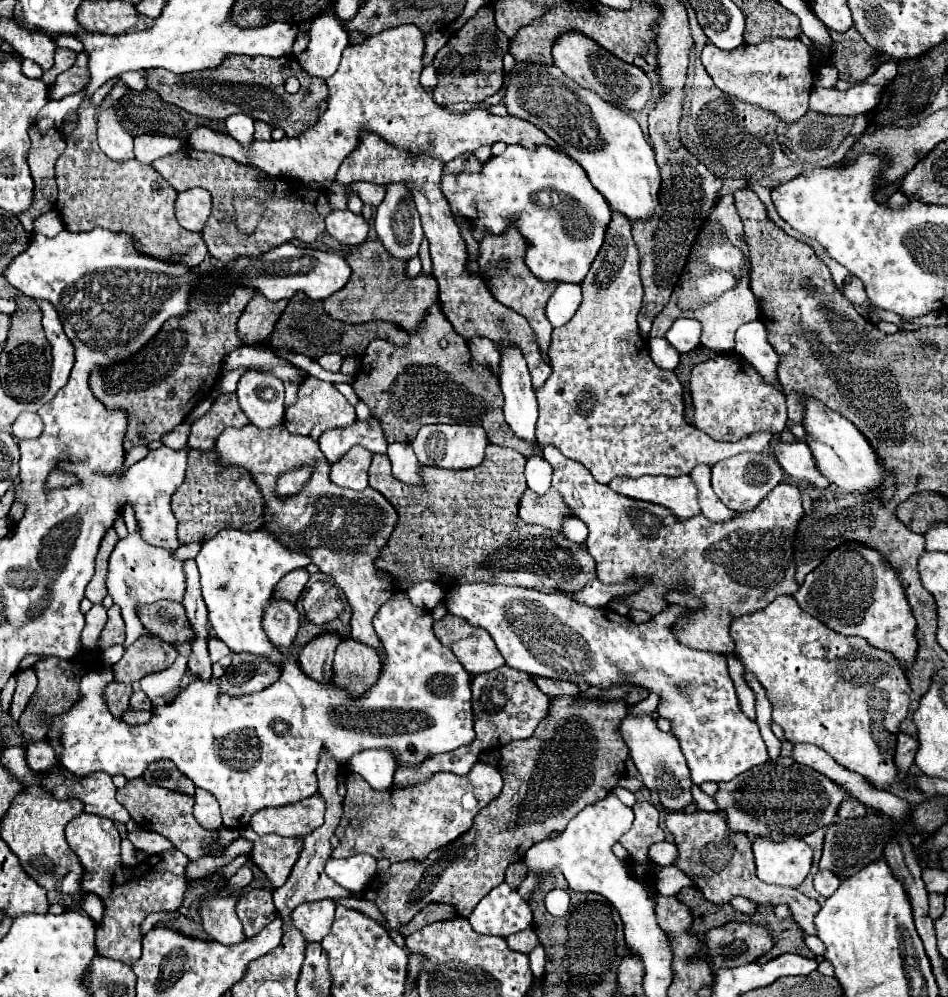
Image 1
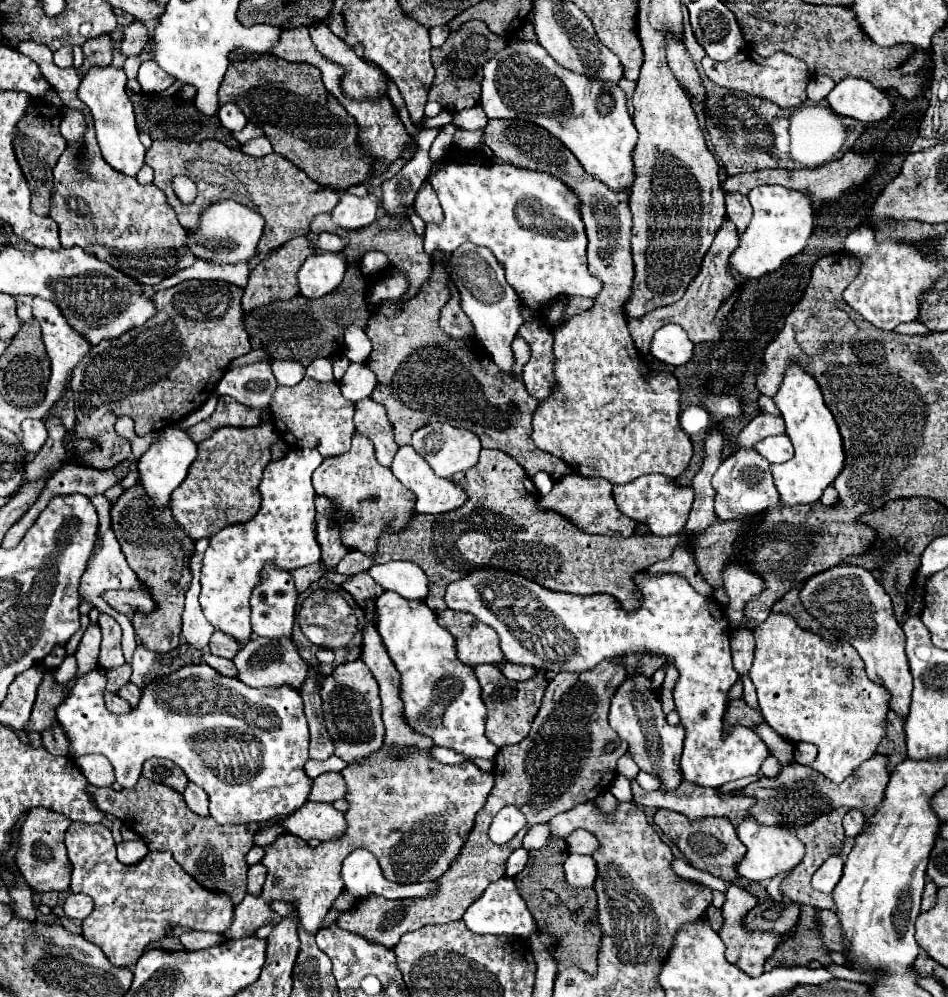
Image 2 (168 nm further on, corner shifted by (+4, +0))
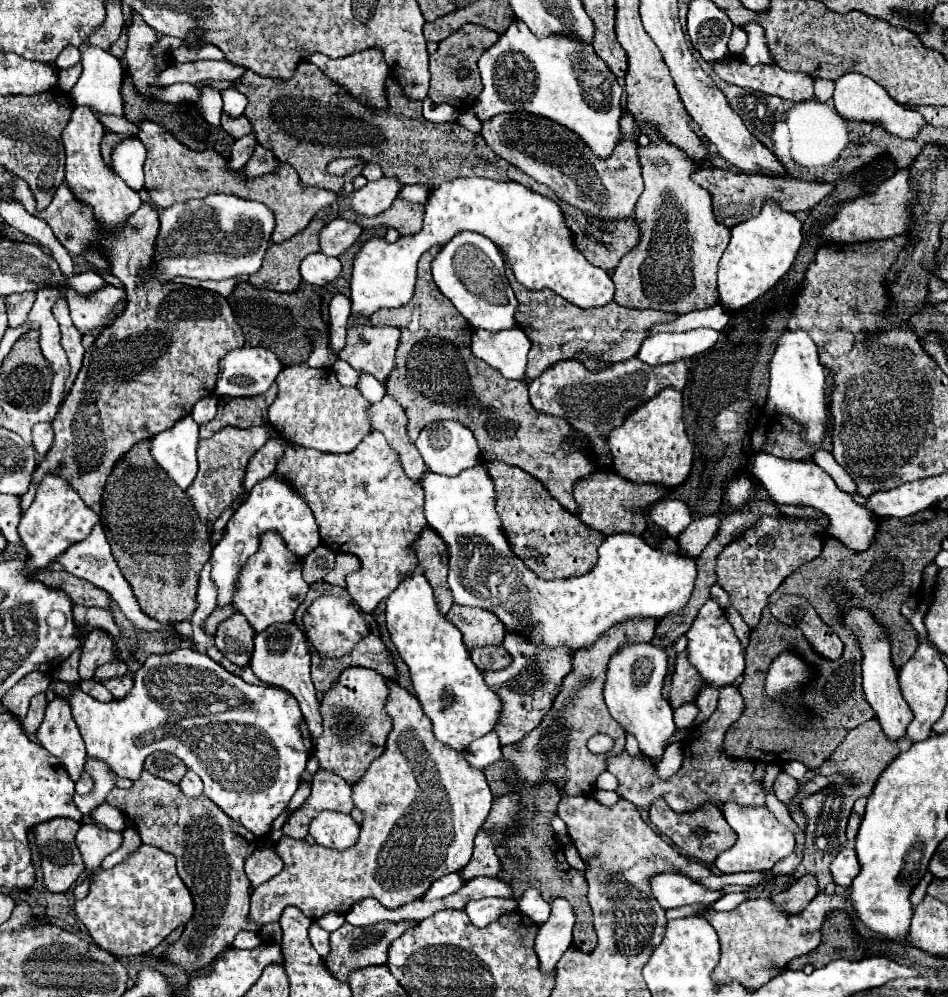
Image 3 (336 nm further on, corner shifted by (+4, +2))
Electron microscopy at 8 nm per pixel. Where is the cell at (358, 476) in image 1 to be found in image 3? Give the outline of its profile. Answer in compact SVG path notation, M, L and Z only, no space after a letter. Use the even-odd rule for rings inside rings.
M370 431L354 451L344 455L288 447L276 471L288 475L292 485L308 499L322 543L332 551L358 557L362 567L346 577L346 589L364 613L374 611L398 587L400 575L414 571L418 565L408 545L426 527L420 483L404 475L396 453L388 447L384 435L376 431Z

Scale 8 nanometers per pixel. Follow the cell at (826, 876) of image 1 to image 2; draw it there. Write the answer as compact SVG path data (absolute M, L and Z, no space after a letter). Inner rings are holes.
M832 855L826 859L826 863L814 873L812 877L812 887L824 893L832 893L832 889L838 885L842 877L842 867L844 867L844 857L842 855Z

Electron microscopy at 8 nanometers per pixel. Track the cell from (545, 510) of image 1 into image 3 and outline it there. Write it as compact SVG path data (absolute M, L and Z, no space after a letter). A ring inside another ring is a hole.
M596 471L588 477L582 477L574 483L572 495L578 503L578 519L590 525L592 529L600 531L602 535L616 535L616 533L632 533L640 535L646 529L646 509L666 497L666 489L652 487L652 485L638 485L624 481L620 475L610 471Z

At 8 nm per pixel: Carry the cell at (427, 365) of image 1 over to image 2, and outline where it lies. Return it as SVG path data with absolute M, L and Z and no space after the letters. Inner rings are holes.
M442 261L432 263L432 273L428 281L418 289L416 297L400 303L400 305L380 305L372 311L372 317L366 325L366 335L372 341L372 353L366 361L366 365L376 373L378 385L372 393L372 399L386 405L390 423L394 427L396 443L410 445L412 433L432 421L450 423L454 427L468 429L482 437L482 447L486 449L498 449L516 459L522 469L528 473L528 477L534 477L538 471L550 473L552 479L560 479L568 475L572 469L558 457L544 453L538 449L532 441L532 413L538 409L540 401L530 397L524 389L524 383L520 377L504 377L496 365L492 365L492 359L484 353L484 347L474 337L464 339L452 339L442 333L438 321L440 321L440 309L450 301L450 275L448 269L442 265ZM508 401L516 401L520 405L520 413L508 413Z

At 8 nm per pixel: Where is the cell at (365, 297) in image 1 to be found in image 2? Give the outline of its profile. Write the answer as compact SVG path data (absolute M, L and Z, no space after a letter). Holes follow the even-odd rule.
M322 213L322 215L316 215L316 217L312 219L310 231L312 231L314 235L320 235L322 231L332 231L332 233L338 233L340 237L346 237L346 239L350 241L350 245L348 245L346 251L338 253L338 255L344 257L346 261L362 259L364 253L376 251L376 249L380 249L382 253L386 253L386 255L390 257L392 267L404 271L404 275L406 275L408 281L410 281L410 289L402 295L402 299L398 299L400 303L406 301L406 299L410 299L410 297L414 297L416 291L420 289L420 285L428 279L428 275L430 275L430 271L432 271L432 257L430 257L428 253L424 253L424 249L422 249L422 237L416 235L416 231L412 229L412 223L410 223L410 221L396 221L396 217L382 215L382 217L378 217L372 225L368 225L368 227L364 227L364 229L356 229L356 231L346 231L346 229L344 229L344 231L342 231L340 227L336 227L336 225L332 223L332 215L330 215L330 213Z

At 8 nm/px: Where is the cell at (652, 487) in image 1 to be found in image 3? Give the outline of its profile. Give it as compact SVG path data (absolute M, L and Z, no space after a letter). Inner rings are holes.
M662 499L648 509L652 521L662 527L670 537L678 537L684 527L692 521L692 513L684 501L678 499Z

